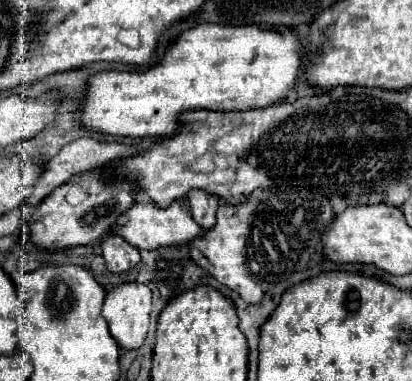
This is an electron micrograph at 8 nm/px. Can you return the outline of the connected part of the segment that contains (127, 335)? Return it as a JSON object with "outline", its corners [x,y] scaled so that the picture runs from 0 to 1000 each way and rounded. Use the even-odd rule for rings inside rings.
{"outline":[[[294,743],[260,764],[250,790],[245,827],[265,853],[265,874],[299,916],[333,916],[352,895],[352,874],[362,864],[362,822],[367,822],[367,764],[347,743]]]}

